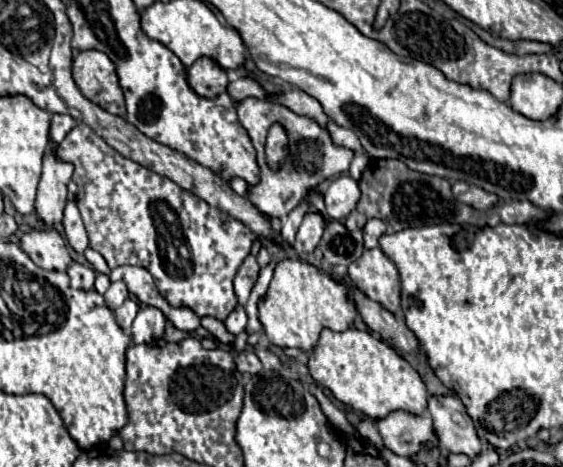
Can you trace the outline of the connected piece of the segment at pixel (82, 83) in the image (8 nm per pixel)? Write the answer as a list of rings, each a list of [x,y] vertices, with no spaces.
[[[84,50],[74,58],[74,82],[80,92],[110,114],[124,116],[124,94],[116,70],[104,52]]]

